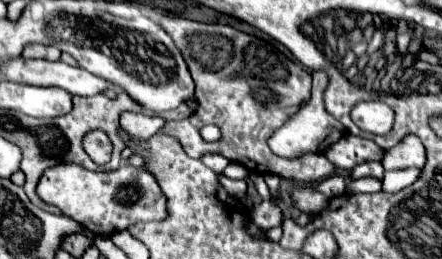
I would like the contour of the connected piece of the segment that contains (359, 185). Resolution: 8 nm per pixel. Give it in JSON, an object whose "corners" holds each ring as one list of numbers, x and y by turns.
{"corners":[[366,177,366,179,352,179,346,183,348,193,378,193,382,191,382,181]]}

